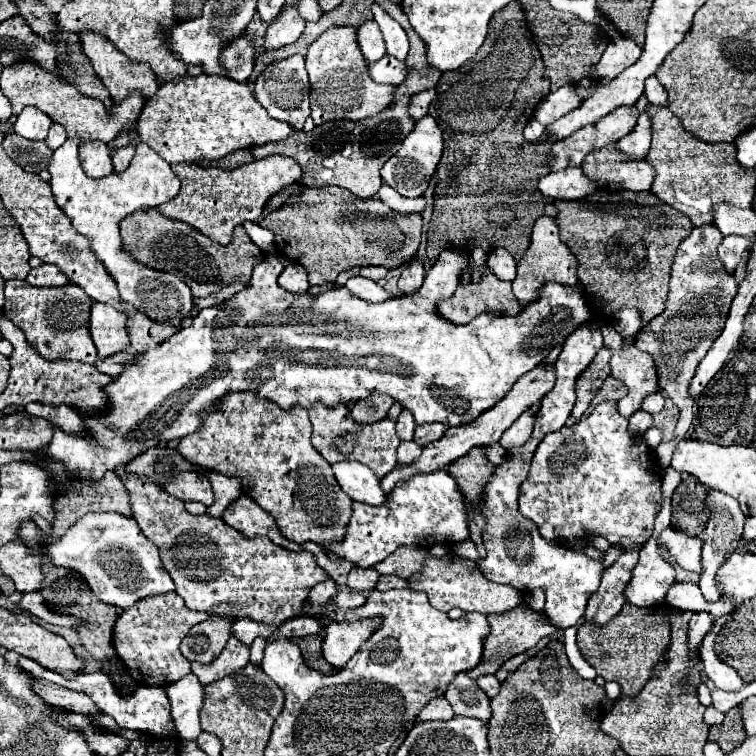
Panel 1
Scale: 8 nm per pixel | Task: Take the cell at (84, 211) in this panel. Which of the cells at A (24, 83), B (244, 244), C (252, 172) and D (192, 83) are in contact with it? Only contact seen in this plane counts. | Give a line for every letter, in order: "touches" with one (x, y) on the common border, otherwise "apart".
A: touches (75, 137)
B: touches (147, 264)
C: touches (179, 186)
D: touches (156, 152)

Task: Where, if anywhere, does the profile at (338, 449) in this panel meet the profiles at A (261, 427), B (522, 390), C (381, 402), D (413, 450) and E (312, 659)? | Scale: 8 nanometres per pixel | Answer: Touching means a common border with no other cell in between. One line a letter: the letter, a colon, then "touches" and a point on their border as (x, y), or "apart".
A: touches (311, 441)
B: touches (388, 472)
C: touches (363, 423)
D: touches (396, 453)
E: apart

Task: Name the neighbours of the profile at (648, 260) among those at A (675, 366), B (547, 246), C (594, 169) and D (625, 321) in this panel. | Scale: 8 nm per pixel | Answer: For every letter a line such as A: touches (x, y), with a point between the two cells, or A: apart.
A: touches (670, 278)
B: touches (566, 245)
C: touches (623, 189)
D: touches (628, 307)

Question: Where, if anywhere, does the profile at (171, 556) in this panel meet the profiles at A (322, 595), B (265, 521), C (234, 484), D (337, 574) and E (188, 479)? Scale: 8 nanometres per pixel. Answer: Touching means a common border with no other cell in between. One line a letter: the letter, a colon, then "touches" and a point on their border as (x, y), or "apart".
A: touches (315, 585)
B: touches (259, 535)
C: touches (213, 515)
D: touches (318, 563)
E: touches (173, 495)

